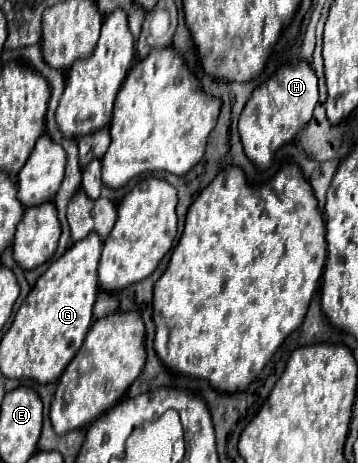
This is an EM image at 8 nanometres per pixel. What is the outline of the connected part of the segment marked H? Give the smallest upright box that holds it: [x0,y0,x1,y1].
[239,62,317,168]

